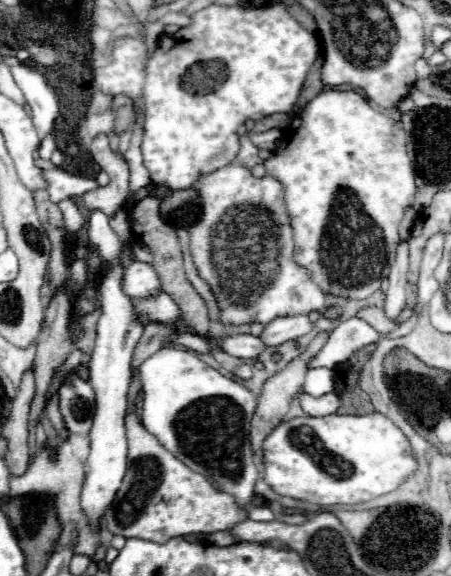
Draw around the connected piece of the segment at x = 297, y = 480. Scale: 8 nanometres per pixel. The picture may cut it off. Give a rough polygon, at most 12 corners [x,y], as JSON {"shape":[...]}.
{"shape":[[384,414],[282,422],[264,480],[320,506],[394,492],[418,468]]}

